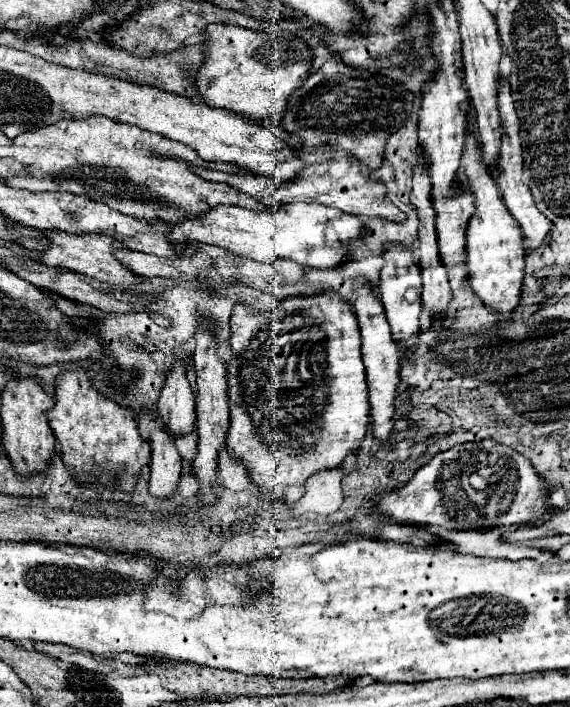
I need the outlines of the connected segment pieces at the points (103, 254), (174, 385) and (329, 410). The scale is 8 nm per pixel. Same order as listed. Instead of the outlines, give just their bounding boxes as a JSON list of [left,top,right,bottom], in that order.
[[36,229,138,287],[158,361,196,435],[226,289,368,503]]

